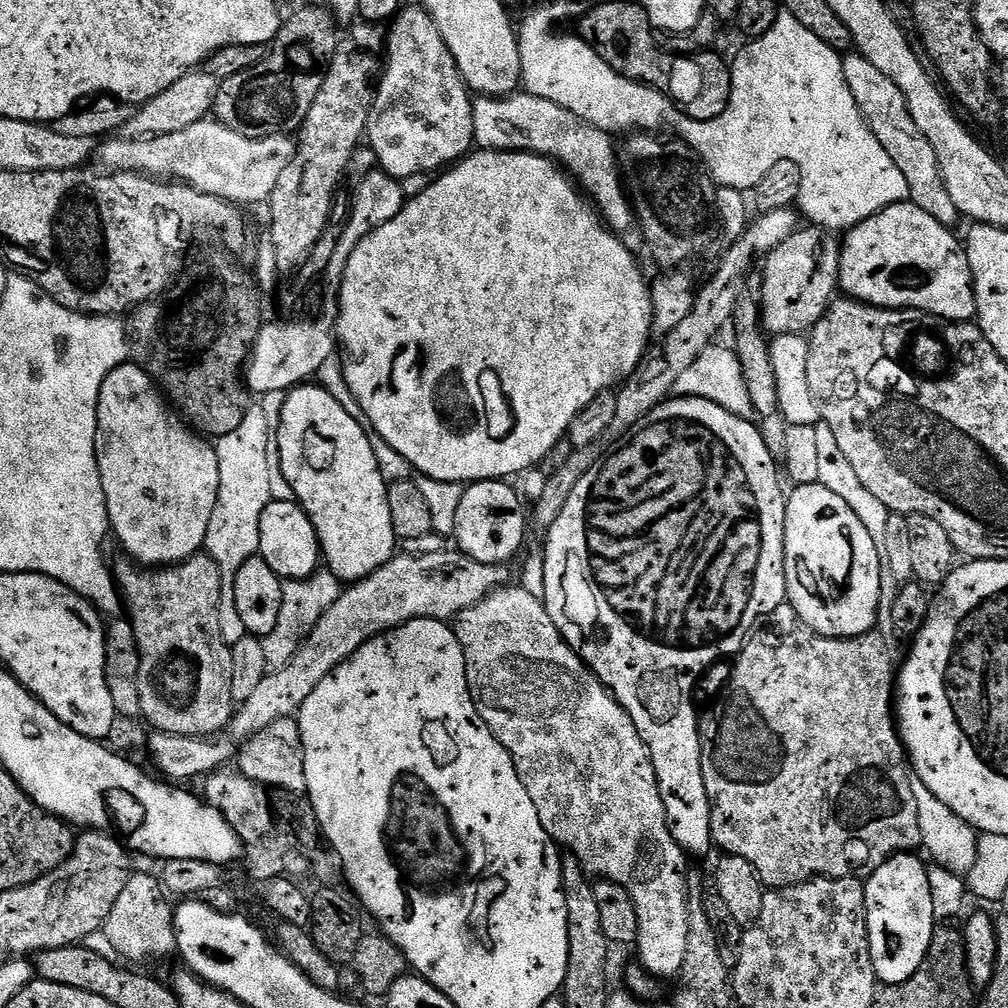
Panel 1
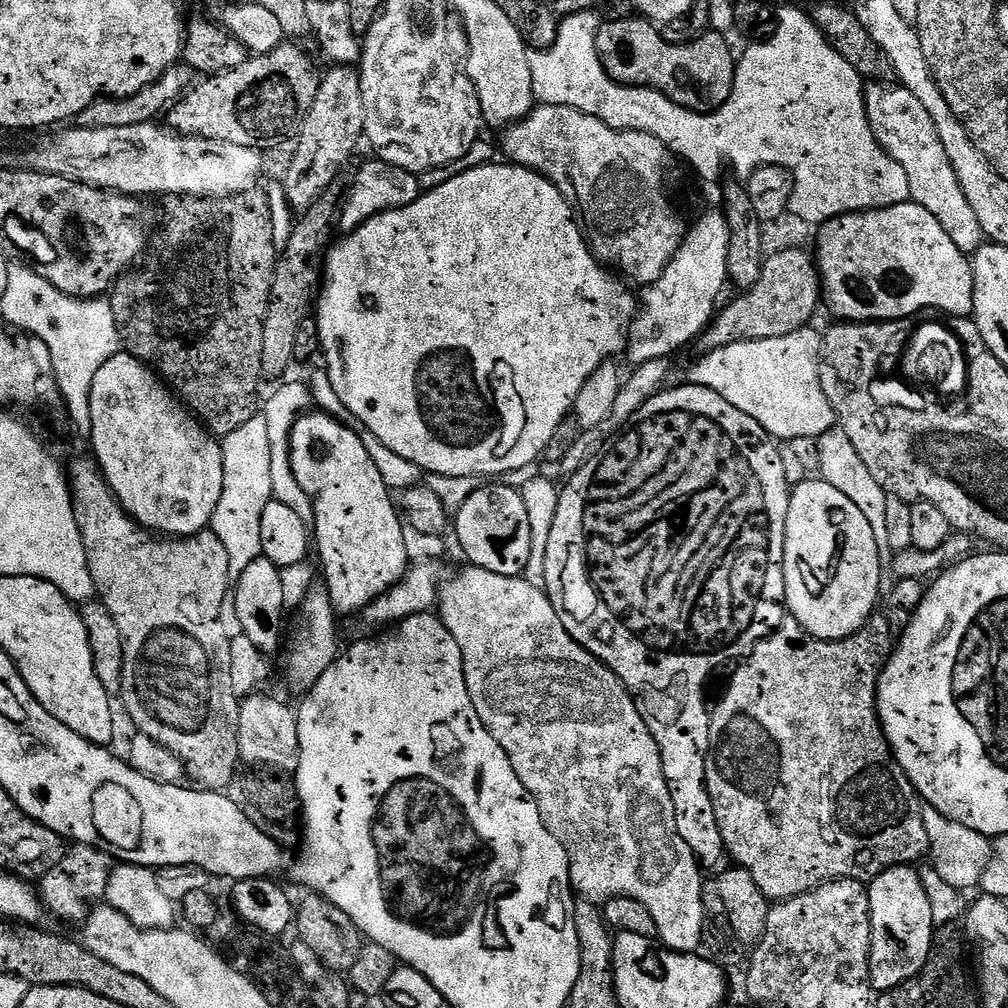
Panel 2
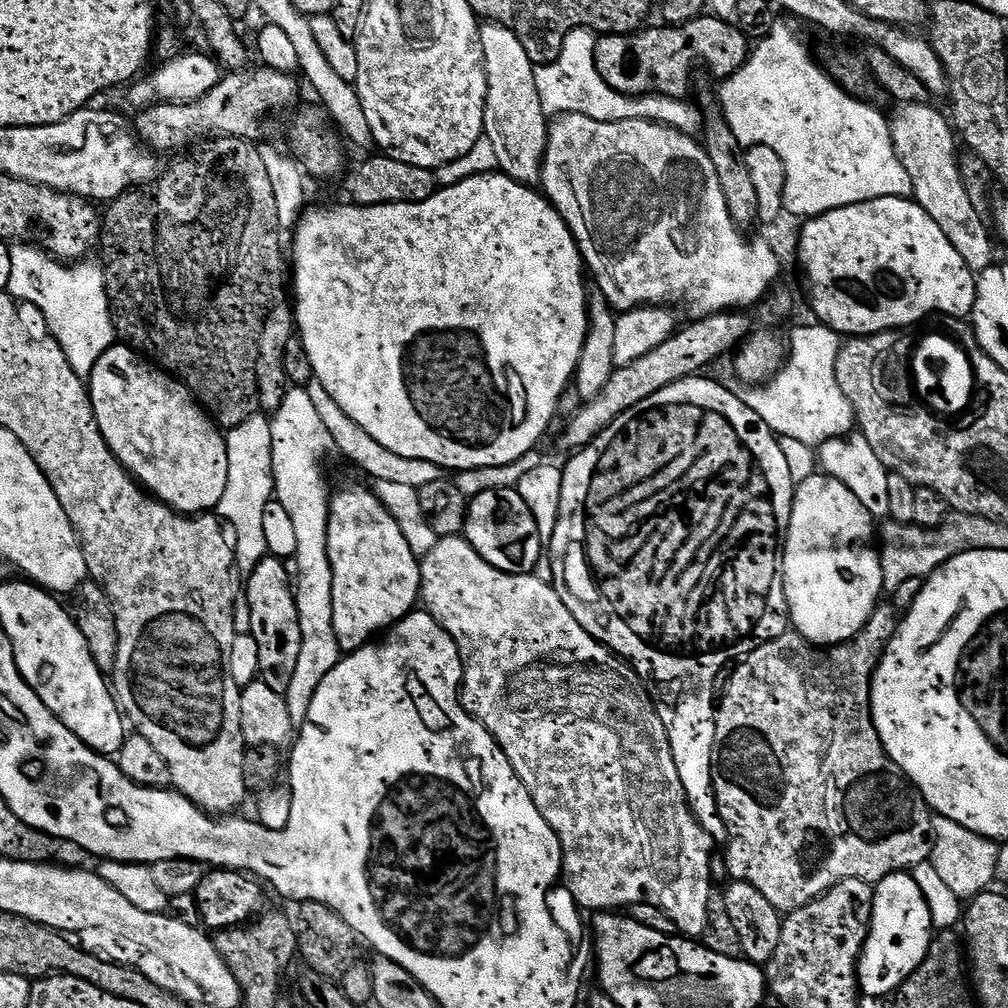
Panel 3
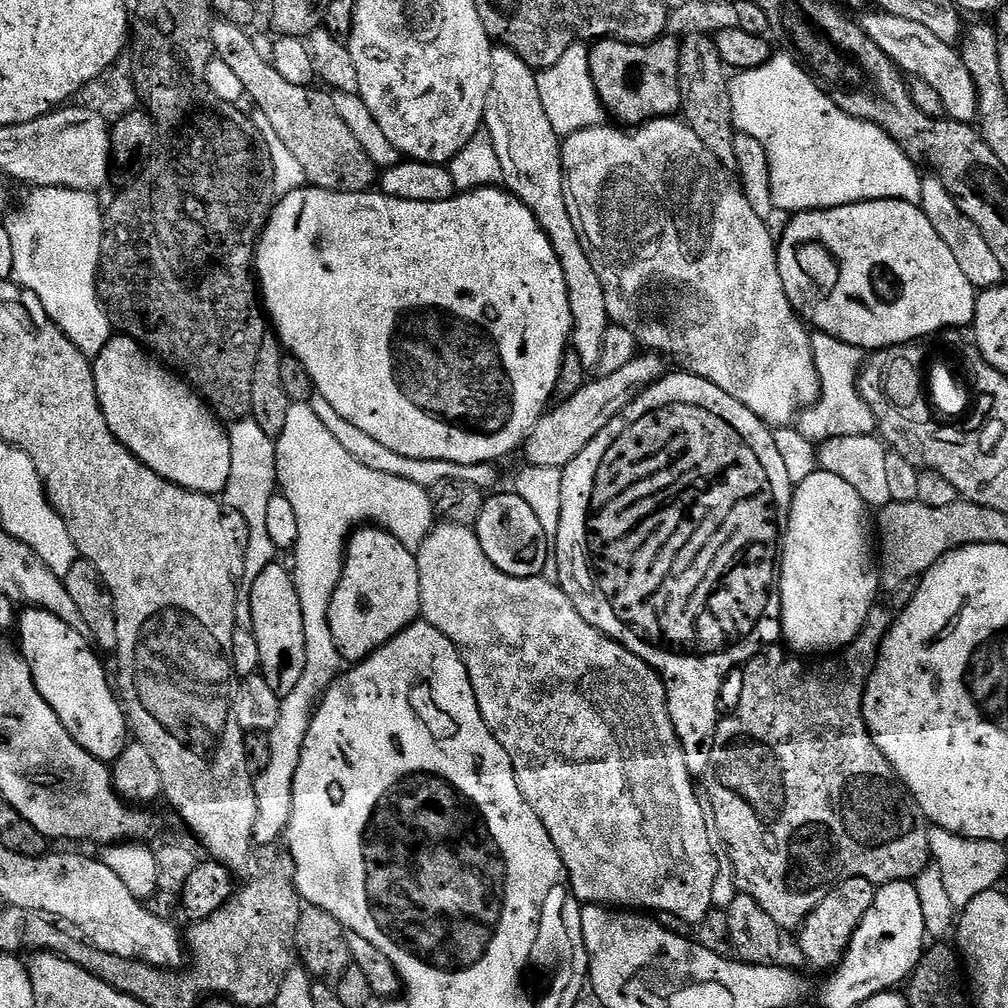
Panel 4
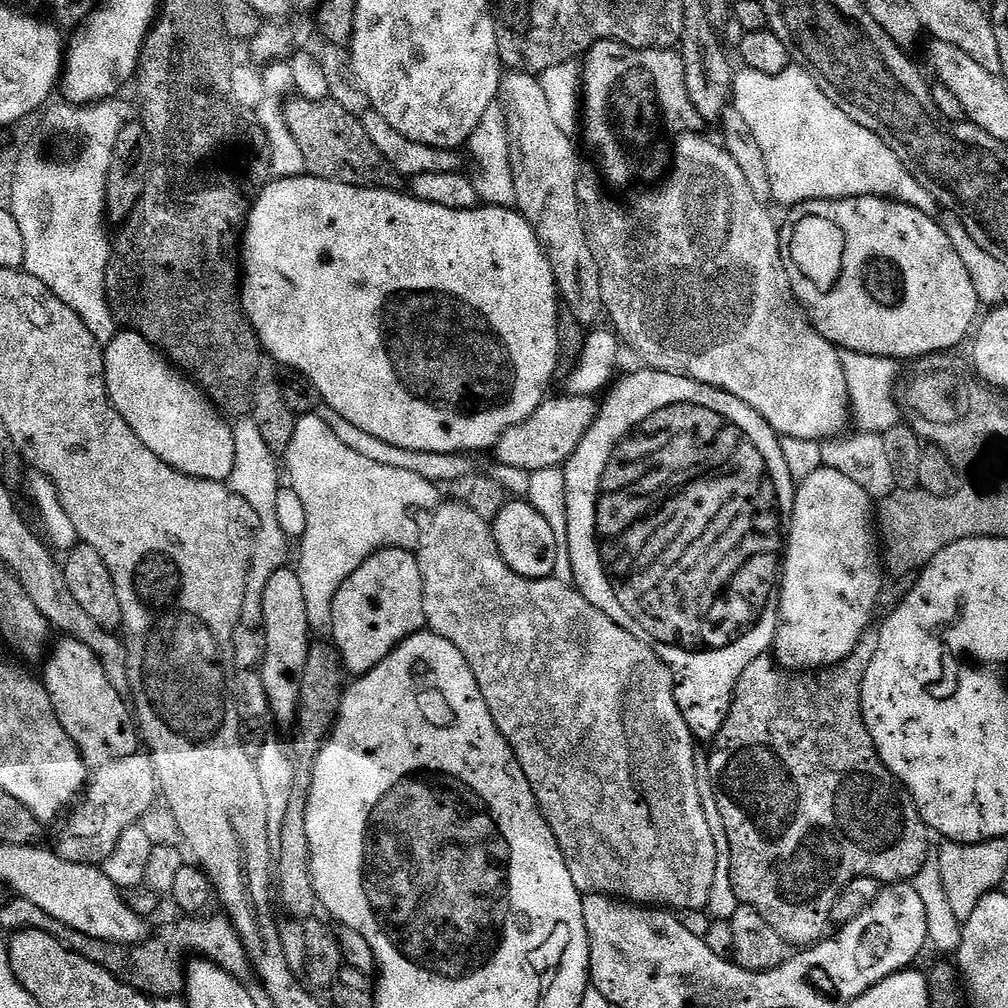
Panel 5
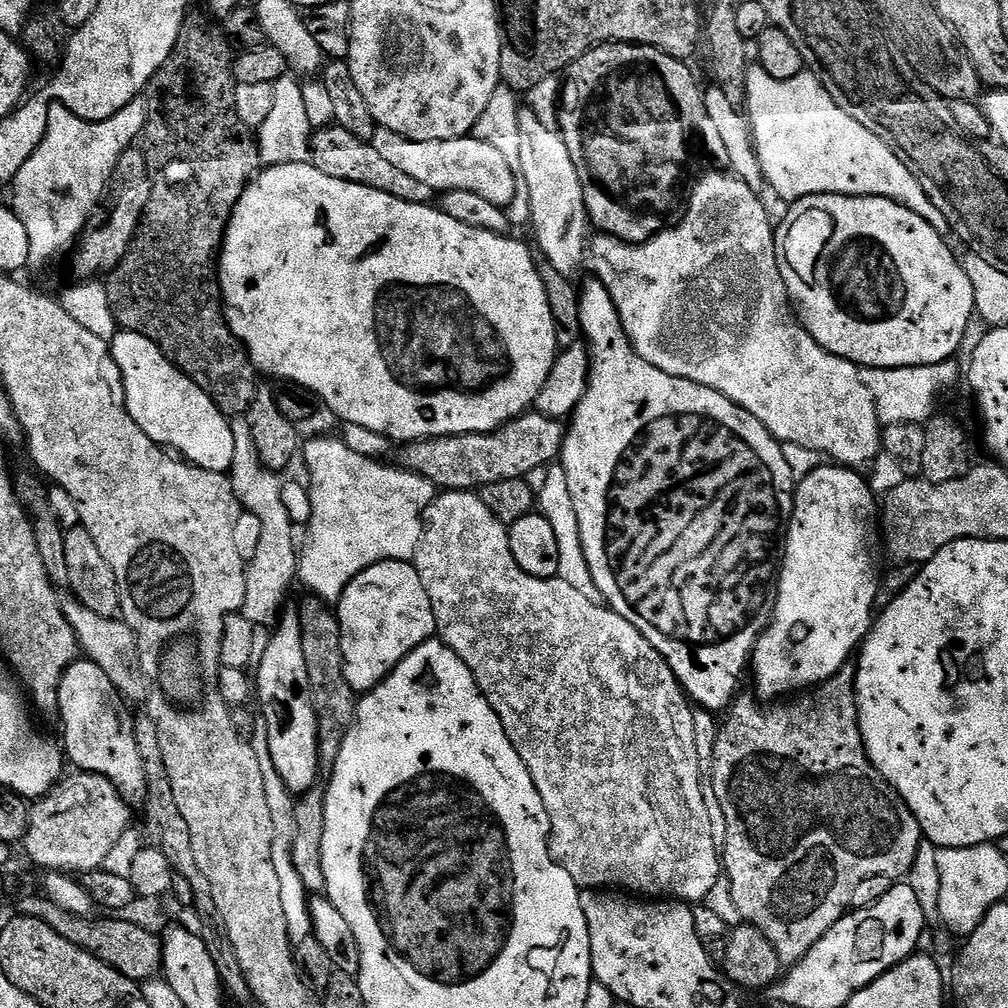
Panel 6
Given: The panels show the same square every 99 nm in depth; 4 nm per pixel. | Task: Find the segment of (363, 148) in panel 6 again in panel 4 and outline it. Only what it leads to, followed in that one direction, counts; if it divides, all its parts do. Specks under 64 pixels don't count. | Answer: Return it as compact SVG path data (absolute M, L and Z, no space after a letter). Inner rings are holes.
M217 19L213 23L212 51L215 59L226 62L238 77L238 82L242 82L245 97L256 103L257 110L280 139L281 146L296 159L311 187L331 192L366 192L373 187L372 160L366 150L362 150L358 138L354 138L354 133L346 127L346 122L342 122L338 110L334 110L332 96L327 91L286 82L271 59L260 53L259 46L238 25L228 20Z

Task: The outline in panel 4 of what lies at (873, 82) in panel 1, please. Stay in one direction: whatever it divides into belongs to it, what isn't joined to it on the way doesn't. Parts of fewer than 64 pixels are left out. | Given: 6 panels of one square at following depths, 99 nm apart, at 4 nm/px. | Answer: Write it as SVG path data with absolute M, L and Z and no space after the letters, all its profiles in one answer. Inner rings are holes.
M935 174L923 177L922 198L918 207L926 214L926 218L930 218L930 226L938 230L938 238L942 238L946 246L950 246L962 274L970 278L970 282L977 290L995 288L1005 283L1006 274L1002 270L1002 265L998 263L994 250L990 250L990 242L986 242L986 238L982 238L982 230L978 230L978 226L974 226L974 222L970 222L970 218L966 218L962 210L958 210L958 202L954 202L950 190L942 186L942 182Z

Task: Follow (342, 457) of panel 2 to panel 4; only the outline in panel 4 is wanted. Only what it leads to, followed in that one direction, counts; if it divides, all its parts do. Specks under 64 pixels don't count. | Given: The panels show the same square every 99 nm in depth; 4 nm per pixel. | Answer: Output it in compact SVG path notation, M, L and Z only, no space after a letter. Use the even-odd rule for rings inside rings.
M361 526L348 537L348 547L344 557L344 573L340 576L330 602L330 634L334 634L334 646L338 646L341 661L359 662L372 656L386 642L390 642L399 632L421 619L420 579L418 562L413 549L402 546L394 534L384 528Z

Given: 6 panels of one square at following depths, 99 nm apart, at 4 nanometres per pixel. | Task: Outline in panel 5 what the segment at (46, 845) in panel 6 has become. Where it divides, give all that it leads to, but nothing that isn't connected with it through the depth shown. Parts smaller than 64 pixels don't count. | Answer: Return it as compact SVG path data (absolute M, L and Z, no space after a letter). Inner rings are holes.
M137 754L115 760L113 764L99 765L89 775L78 803L59 825L60 833L57 834L54 845L56 855L66 862L103 865L104 860L110 858L114 846L118 846L118 838L122 838L130 826L140 824L143 816L155 806L156 800L158 804L151 756Z

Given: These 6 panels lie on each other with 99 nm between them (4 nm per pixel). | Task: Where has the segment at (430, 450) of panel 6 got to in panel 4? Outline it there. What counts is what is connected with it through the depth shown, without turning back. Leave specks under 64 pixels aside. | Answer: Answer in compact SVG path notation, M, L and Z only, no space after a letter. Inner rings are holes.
M645 351L638 354L622 370L614 370L614 374L605 376L597 375L596 381L586 382L572 398L557 403L551 410L545 411L538 423L533 426L531 434L522 445L525 461L534 466L554 466L555 468L565 468L634 398L638 398L652 384L657 384L666 374L665 357L658 352Z

